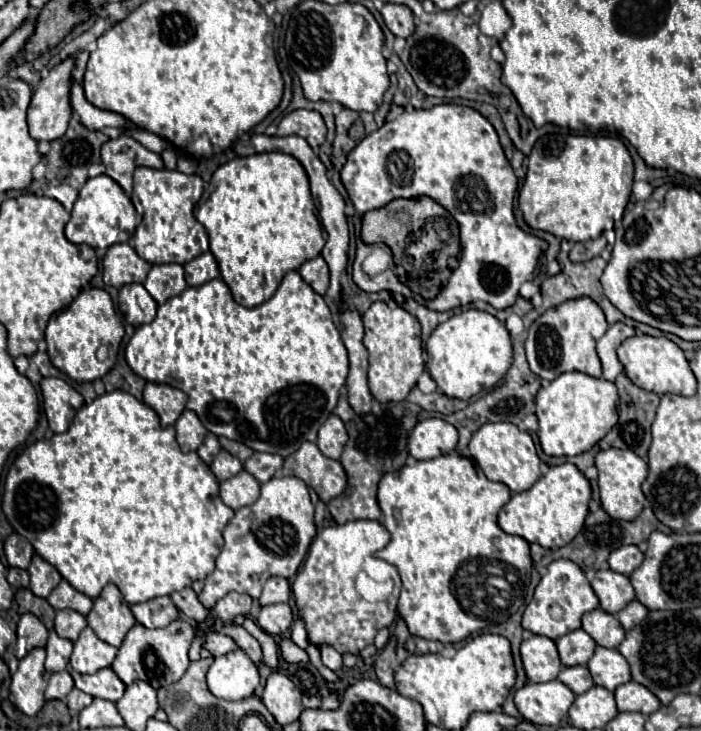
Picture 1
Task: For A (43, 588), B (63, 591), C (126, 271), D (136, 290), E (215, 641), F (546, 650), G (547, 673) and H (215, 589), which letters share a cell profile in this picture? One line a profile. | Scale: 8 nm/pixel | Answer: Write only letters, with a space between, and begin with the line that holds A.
A
B
C
D
E
F G
H

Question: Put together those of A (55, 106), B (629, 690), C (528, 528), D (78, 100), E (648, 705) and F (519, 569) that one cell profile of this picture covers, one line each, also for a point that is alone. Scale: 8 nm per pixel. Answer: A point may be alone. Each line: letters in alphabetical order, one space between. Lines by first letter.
A
B E
C
D
F

